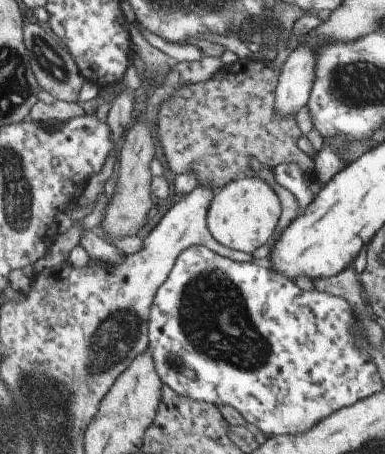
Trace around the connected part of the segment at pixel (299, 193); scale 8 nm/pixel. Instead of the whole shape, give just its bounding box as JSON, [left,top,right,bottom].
[270,163,315,213]

